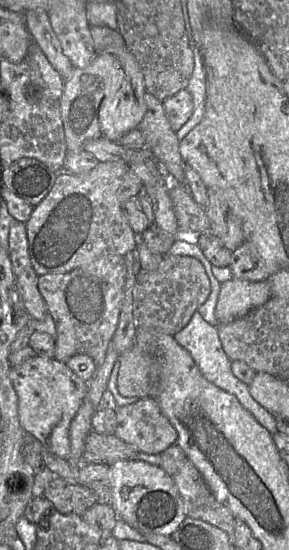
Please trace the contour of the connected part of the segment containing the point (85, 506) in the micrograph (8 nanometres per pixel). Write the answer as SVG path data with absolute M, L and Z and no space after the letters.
M54 476L44 490L44 496L53 504L55 510L62 514L83 514L99 502L97 494L81 483Z

